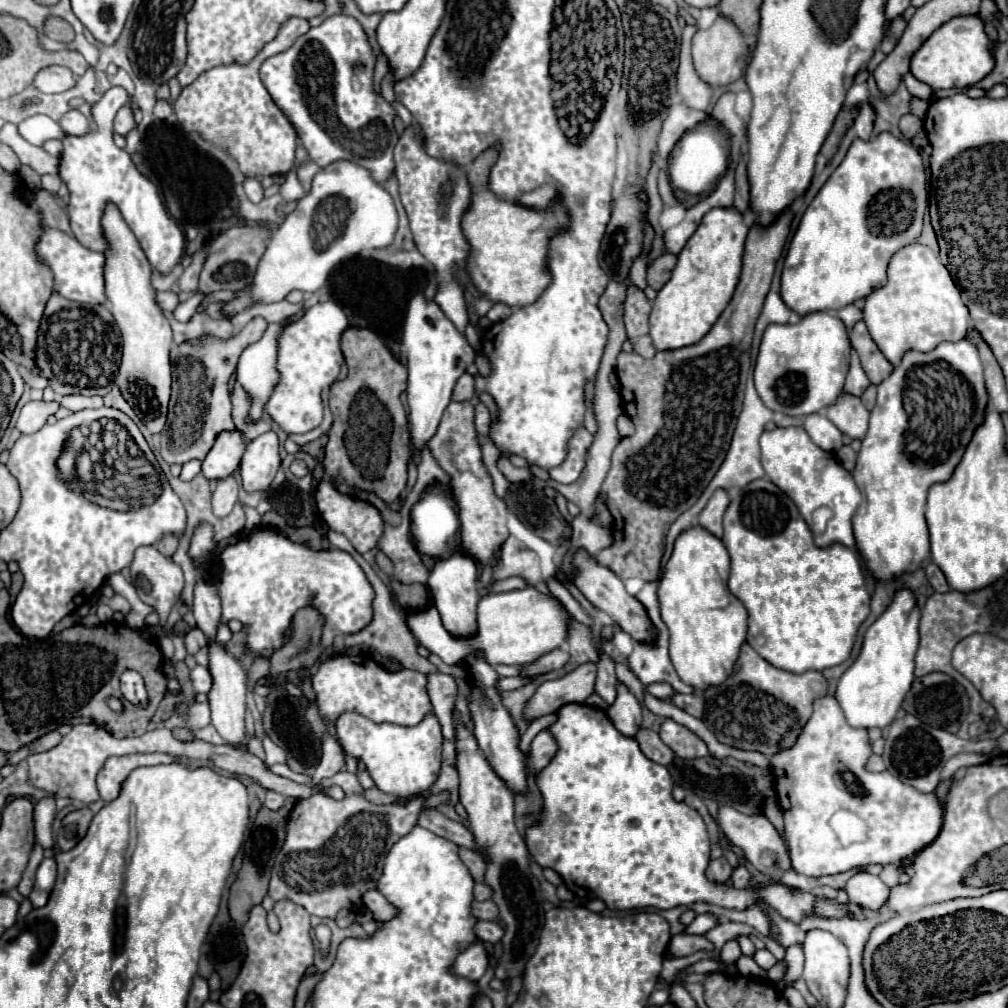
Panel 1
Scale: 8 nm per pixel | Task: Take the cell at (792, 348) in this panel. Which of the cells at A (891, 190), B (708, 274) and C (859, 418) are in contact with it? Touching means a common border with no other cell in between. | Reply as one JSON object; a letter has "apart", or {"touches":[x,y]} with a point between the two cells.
{"A":{"touches":[819,310]},"B":"apart","C":{"touches":[834,401]}}

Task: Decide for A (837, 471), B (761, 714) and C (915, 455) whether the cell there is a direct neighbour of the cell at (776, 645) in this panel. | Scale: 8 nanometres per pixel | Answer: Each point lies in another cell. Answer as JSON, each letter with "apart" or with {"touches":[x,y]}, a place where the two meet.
{"A":{"touches":[804,519]},"B":{"touches":[776,666]},"C":{"touches":[859,558]}}

